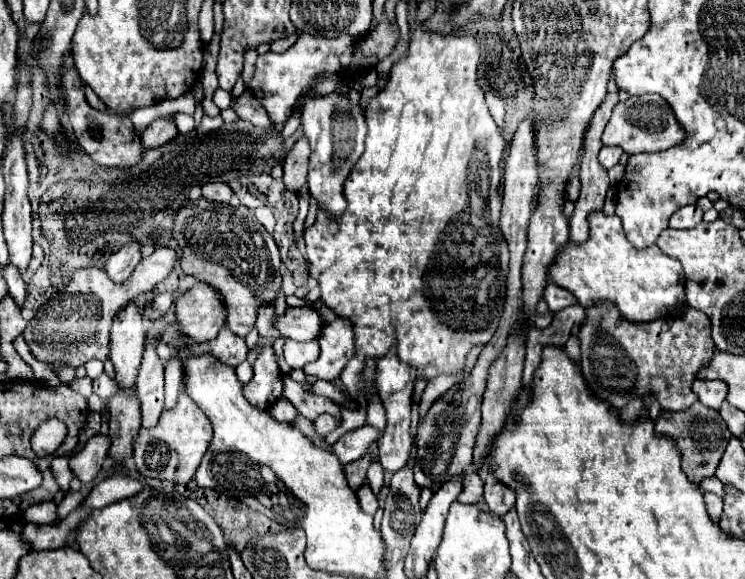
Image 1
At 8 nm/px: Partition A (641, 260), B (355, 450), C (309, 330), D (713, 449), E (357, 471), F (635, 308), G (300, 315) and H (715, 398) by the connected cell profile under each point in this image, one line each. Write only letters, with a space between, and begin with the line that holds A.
A F
B
C G
D
E
H

